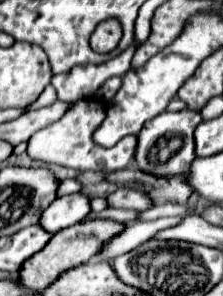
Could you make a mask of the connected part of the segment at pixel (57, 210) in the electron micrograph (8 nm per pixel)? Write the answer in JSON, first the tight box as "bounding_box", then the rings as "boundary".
{"bounding_box":[41,192,91,234],"boundary":[[[81,192],[61,196],[47,210],[43,210],[41,226],[47,232],[57,234],[59,230],[63,230],[71,224],[81,222],[89,212],[91,212],[91,196],[81,194]]]}

